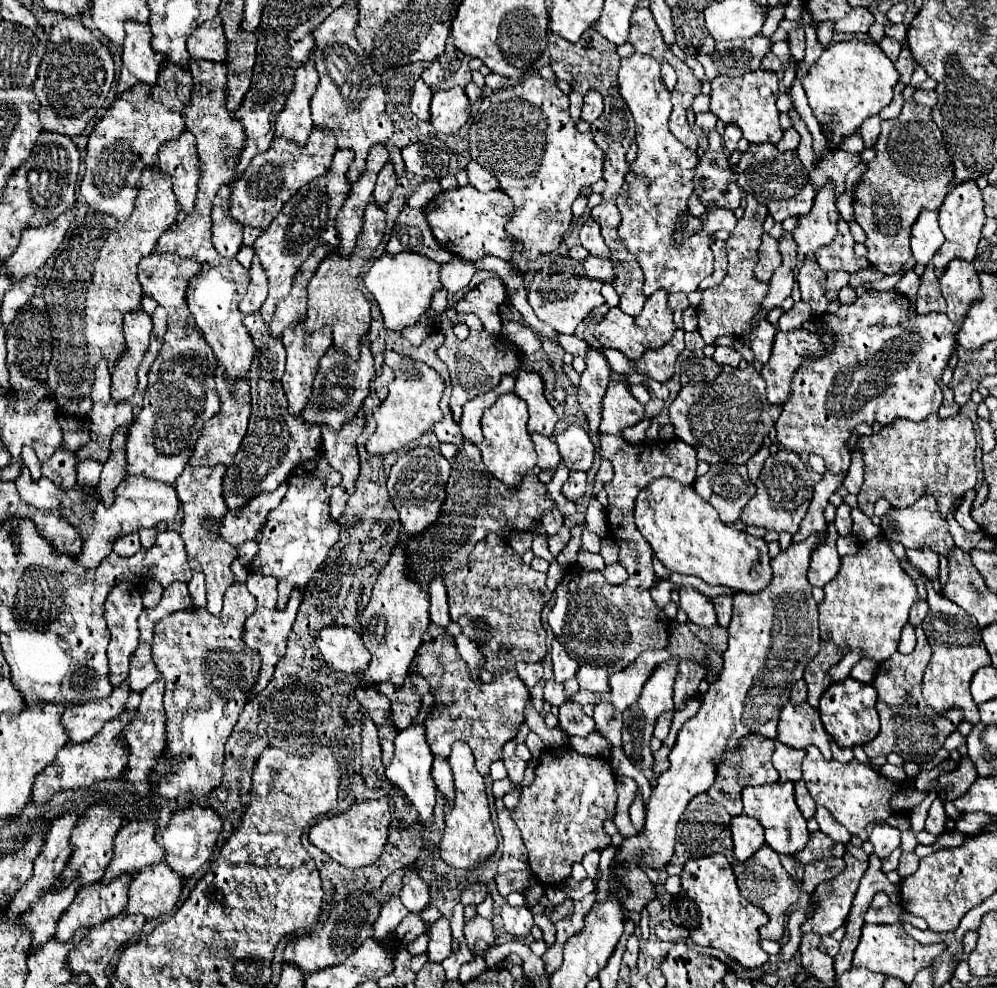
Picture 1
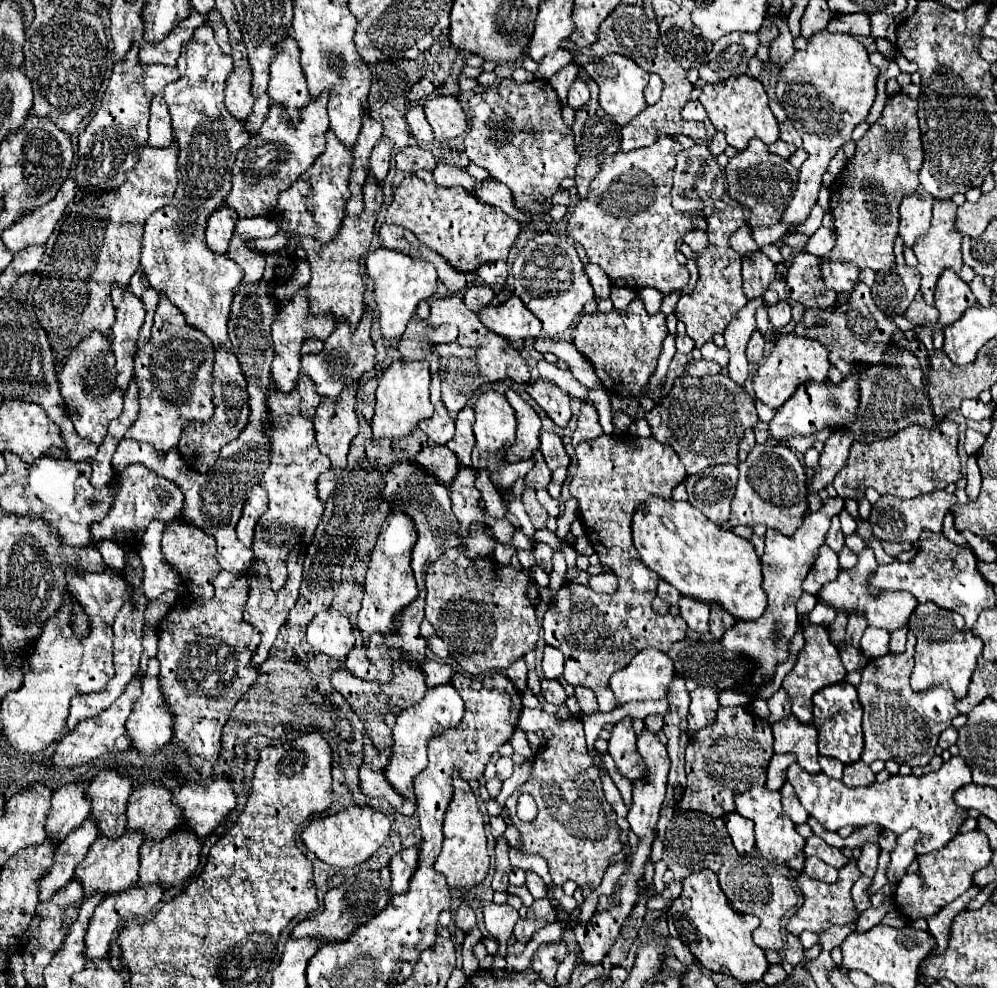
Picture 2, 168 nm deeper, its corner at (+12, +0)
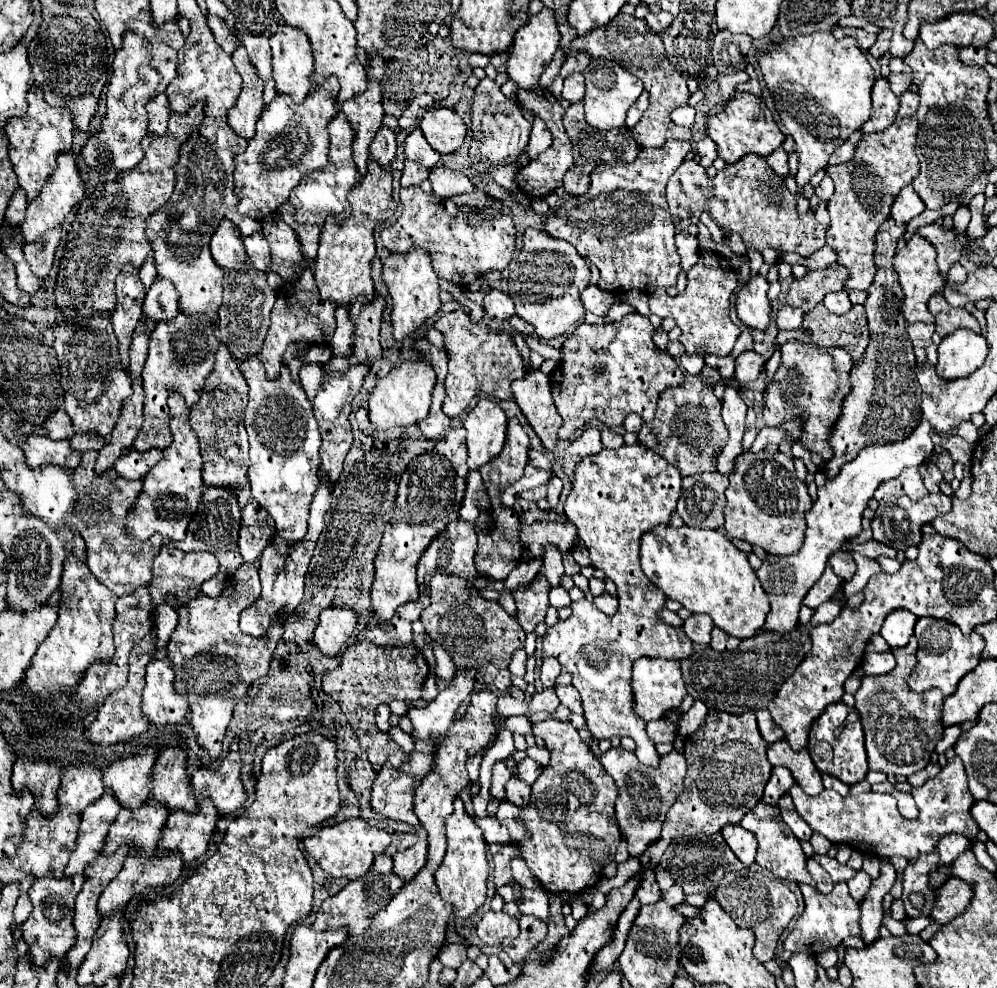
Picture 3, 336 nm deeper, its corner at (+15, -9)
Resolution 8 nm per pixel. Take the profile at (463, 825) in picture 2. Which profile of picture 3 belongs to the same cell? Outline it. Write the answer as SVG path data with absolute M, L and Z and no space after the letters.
M460 798L454 800L454 812L446 818L446 836L448 836L448 850L440 868L436 870L436 884L440 888L440 896L452 904L454 916L470 918L486 900L488 860L482 830L468 816Z

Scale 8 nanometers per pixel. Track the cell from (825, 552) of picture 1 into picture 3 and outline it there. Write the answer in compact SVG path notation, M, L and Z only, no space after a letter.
M826 568L824 574L822 574L822 578L820 578L820 580L814 584L814 588L806 594L804 604L806 604L808 608L816 610L822 602L830 600L830 598L836 594L836 590L838 590L840 584L842 584L842 580L832 572L832 568Z

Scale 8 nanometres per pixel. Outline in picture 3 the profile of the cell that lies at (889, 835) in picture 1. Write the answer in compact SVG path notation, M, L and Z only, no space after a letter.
M856 872L856 876L852 878L852 880L848 880L848 888L850 888L850 896L856 900L856 902L860 902L860 900L864 900L864 892L868 892L868 884L872 884L870 882L870 876L866 874L866 872Z

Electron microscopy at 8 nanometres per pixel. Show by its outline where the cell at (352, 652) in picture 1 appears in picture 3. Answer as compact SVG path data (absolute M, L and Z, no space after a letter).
M330 606L322 610L314 632L316 646L326 656L340 656L358 626L358 614L348 606Z

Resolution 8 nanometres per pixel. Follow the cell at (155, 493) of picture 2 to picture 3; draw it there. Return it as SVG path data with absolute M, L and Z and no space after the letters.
M170 392L170 430L172 444L164 448L164 458L148 472L144 478L144 488L138 496L134 510L128 514L128 534L138 538L150 538L152 534L160 534L170 540L182 540L186 536L186 528L196 514L200 504L200 496L204 494L202 480L202 456L198 448L198 436L188 424L190 408L178 392Z

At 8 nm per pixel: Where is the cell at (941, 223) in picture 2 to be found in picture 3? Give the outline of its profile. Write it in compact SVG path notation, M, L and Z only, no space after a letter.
M914 234L908 240L906 248L896 252L892 266L894 266L896 274L898 274L898 284L902 286L902 292L904 292L900 312L906 318L906 322L932 322L934 316L928 312L926 302L930 300L930 296L938 294L946 284L946 280L936 272L938 266L936 266L936 250L934 250L934 246L928 240L924 240L922 236Z

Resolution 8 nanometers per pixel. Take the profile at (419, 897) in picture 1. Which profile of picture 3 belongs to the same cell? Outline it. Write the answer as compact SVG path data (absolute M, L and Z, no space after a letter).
M418 840L414 846L396 852L394 854L394 874L398 874L402 880L412 880L418 870L426 864L426 852L428 852L428 844L426 840Z

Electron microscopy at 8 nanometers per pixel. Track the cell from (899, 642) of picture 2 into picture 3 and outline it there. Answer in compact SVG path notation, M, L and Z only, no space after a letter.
M892 652L866 654L860 666L862 666L864 674L888 674L896 666L896 660L894 660Z

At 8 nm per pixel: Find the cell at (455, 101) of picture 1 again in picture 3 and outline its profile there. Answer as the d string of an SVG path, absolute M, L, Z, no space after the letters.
M450 108L428 110L420 122L424 138L438 154L456 152L466 136L466 124Z

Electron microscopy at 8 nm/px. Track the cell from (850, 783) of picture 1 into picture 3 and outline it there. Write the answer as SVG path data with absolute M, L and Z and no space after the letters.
M958 756L948 760L948 764L940 770L938 776L932 780L926 780L922 786L914 788L908 782L906 784L894 784L900 792L910 792L916 800L916 806L920 810L916 820L906 820L896 808L896 798L890 794L858 794L858 796L840 796L834 790L822 790L818 796L808 796L802 792L802 788L792 786L790 796L794 800L796 812L808 822L808 826L814 832L824 834L834 844L846 844L862 854L878 856L878 858L890 858L890 856L904 856L908 860L914 860L920 854L932 852L942 836L950 832L954 826L956 832L962 832L968 840L976 840L978 836L978 824L970 816L970 808L974 804L972 794L966 784L966 772L964 764Z

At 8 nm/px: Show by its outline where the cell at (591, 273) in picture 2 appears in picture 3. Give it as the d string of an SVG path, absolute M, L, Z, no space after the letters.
M588 286L582 294L580 300L584 304L584 308L596 316L606 316L610 306L614 304L614 296L610 292L600 290L598 286Z

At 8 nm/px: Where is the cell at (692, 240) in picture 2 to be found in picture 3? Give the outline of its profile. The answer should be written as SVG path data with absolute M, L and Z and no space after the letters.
M688 230L676 234L676 248L678 248L678 254L682 258L682 268L684 270L692 268L698 260L698 240L696 240L696 236L692 236Z

